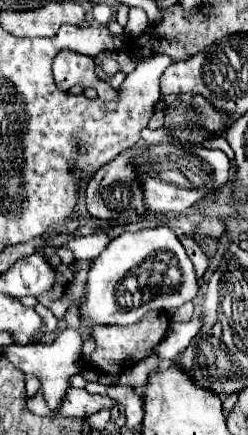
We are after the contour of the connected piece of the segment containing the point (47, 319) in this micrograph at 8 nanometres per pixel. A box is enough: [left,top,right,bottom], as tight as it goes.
[35,304,57,332]

